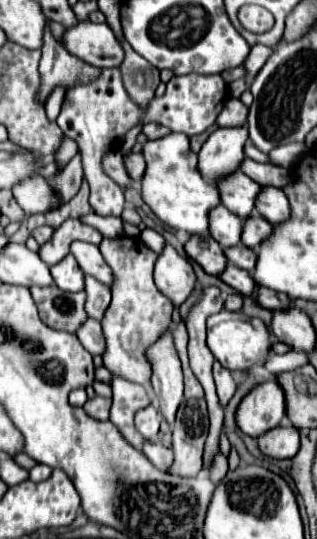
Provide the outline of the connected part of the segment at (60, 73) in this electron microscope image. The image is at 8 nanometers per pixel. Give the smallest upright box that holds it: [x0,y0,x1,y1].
[38,26,98,102]

